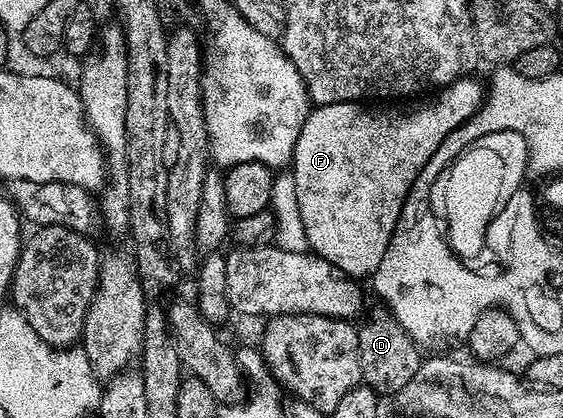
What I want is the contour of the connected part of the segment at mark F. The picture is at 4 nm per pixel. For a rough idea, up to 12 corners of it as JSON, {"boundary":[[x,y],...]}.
{"boundary":[[418,107],[310,110],[291,170],[312,254],[373,276],[405,198],[481,110]]}

